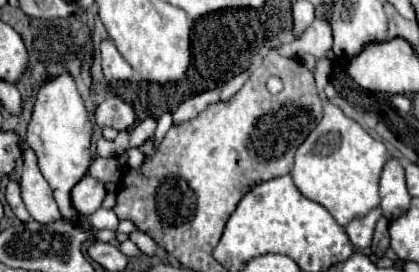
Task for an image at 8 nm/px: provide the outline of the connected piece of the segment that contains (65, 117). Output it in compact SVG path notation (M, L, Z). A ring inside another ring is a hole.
M61 73L61 75L53 77L51 81L45 81L41 85L41 89L37 91L25 141L37 153L39 169L53 189L53 197L59 205L61 215L67 219L79 217L71 207L69 191L89 169L91 137L93 137L93 123L89 119L85 101L77 89L73 75Z

